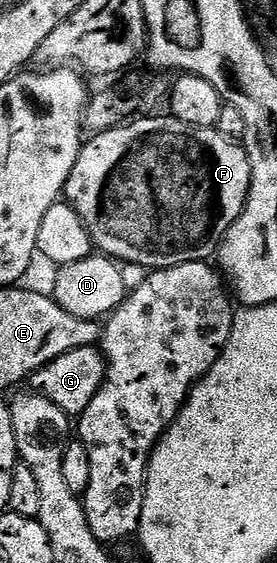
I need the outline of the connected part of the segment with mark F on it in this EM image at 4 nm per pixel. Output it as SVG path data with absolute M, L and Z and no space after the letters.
M171 115L143 117L85 140L64 188L67 204L88 228L93 246L113 259L141 264L149 271L191 261L208 261L244 210L252 182L248 152L237 138L222 135L215 127L194 127Z

